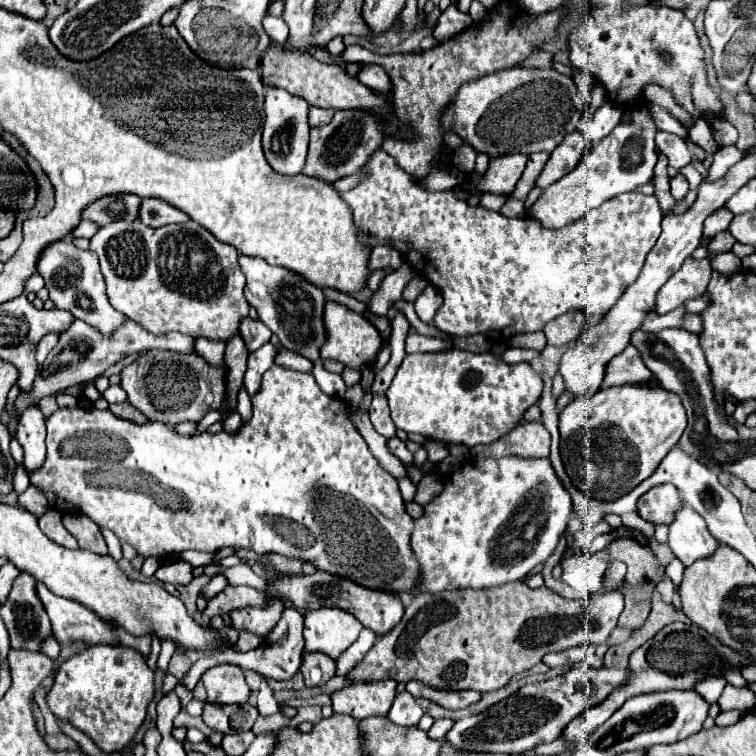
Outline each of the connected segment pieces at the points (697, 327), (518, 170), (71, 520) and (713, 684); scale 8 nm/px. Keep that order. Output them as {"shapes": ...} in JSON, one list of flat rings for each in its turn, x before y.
{"shapes":[[[688,313,688,315,684,317,684,325,682,325,682,327,684,327,686,331,690,331,690,333,700,335,700,333,702,333,702,317]],[[506,155,492,159,478,189,494,195,512,195,518,179,524,173,526,161,526,155]],[[66,513,64,515,64,527,76,537,80,549,92,551,96,555,106,555,106,543,102,533,98,531,98,525,86,517,84,513]],[[714,675,714,677,704,677,704,679,698,679,694,683,694,691,706,701,706,703,716,703,722,689,726,685,726,679,720,677,720,675]]]}

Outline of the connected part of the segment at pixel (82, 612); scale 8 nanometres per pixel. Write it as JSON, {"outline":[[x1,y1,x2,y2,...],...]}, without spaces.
{"outline":[[38,585,38,595,44,603,46,613,52,621,54,639,60,645,70,645,82,641,86,645,118,645,120,641,112,633,112,629,94,617,90,609,78,605,76,601,66,601,54,593,50,593,44,585]]}

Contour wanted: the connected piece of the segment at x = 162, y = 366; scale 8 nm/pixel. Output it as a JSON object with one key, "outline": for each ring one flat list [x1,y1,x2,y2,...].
{"outline":[[152,349,142,353,134,363,130,363,122,373,122,389,128,393,128,401,140,409,150,421,160,421,166,425,176,425,182,421,200,421,208,411,220,409,224,403,226,393,226,373,222,367,210,365,202,355,198,353,174,353,174,351,162,351]]}

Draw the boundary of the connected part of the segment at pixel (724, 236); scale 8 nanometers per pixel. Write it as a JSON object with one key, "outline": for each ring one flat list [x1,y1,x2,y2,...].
{"outline":[[718,233,710,245,708,245,708,255,716,255,716,253,724,253,724,251,730,251,734,245,734,237,730,237,730,233]]}

